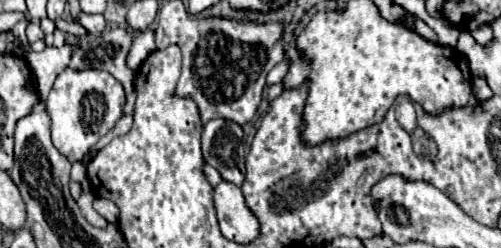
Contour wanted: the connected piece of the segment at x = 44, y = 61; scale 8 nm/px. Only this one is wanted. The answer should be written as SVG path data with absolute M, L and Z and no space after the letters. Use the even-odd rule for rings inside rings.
M68 43L60 49L46 47L40 53L34 53L34 51L28 53L26 59L28 59L30 71L34 75L34 81L36 81L42 101L46 101L46 97L56 81L56 75L60 75L60 71L64 71L68 67L72 53L74 53L74 49Z

